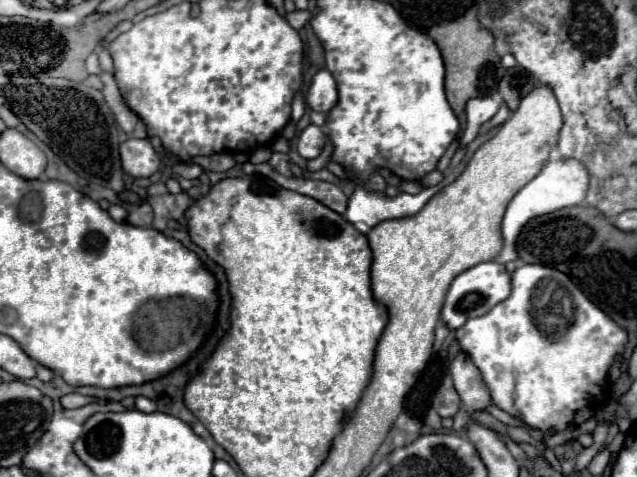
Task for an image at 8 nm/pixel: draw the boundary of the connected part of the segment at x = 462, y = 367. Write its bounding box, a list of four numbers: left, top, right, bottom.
[448,352,492,432]

